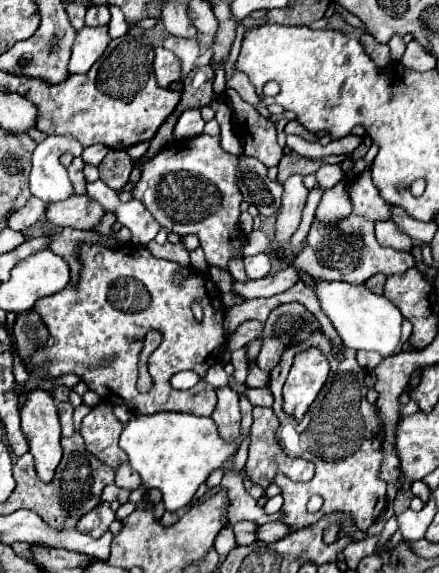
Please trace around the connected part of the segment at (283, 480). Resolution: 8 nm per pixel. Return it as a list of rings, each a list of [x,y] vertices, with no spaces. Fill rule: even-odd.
[[[313,333],[307,343],[287,349],[281,357],[281,363],[269,373],[269,389],[273,391],[273,397],[275,397],[273,411],[277,413],[281,427],[289,425],[297,431],[297,435],[299,435],[299,445],[297,445],[299,453],[297,455],[315,465],[315,479],[311,479],[307,483],[289,483],[285,475],[275,477],[275,483],[283,489],[283,499],[285,499],[285,505],[281,509],[281,515],[283,515],[281,521],[287,527],[291,527],[293,531],[297,531],[301,527],[309,527],[309,525],[317,523],[317,519],[321,519],[333,511],[351,515],[355,525],[361,531],[367,531],[369,525],[387,507],[387,497],[385,497],[387,483],[377,477],[379,465],[383,459],[383,453],[381,453],[383,429],[379,427],[375,405],[371,405],[365,397],[367,395],[367,387],[363,383],[365,375],[367,375],[367,371],[363,367],[359,367],[359,363],[355,361],[355,351],[345,349],[345,359],[343,361],[335,359],[335,355],[331,353],[329,337],[325,337],[323,333]],[[309,347],[321,349],[321,353],[329,359],[331,373],[329,373],[325,387],[319,391],[317,399],[309,407],[307,415],[303,415],[301,421],[295,421],[291,415],[285,415],[285,411],[283,411],[283,383],[286,382],[295,353],[309,349]],[[315,493],[321,495],[325,499],[325,503],[317,513],[309,513],[307,501]]]

